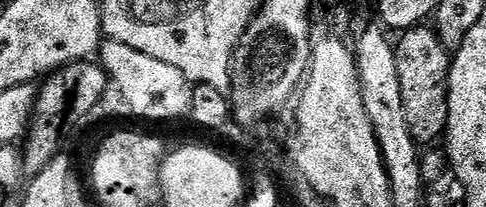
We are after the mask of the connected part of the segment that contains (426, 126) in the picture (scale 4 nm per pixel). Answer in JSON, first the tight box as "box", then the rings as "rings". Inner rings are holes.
{"box":[394,26,451,146],"rings":[[[430,26],[407,28],[397,39],[394,44],[396,71],[400,73],[400,98],[404,98],[408,130],[419,146],[441,141],[448,126],[451,53]]]}

